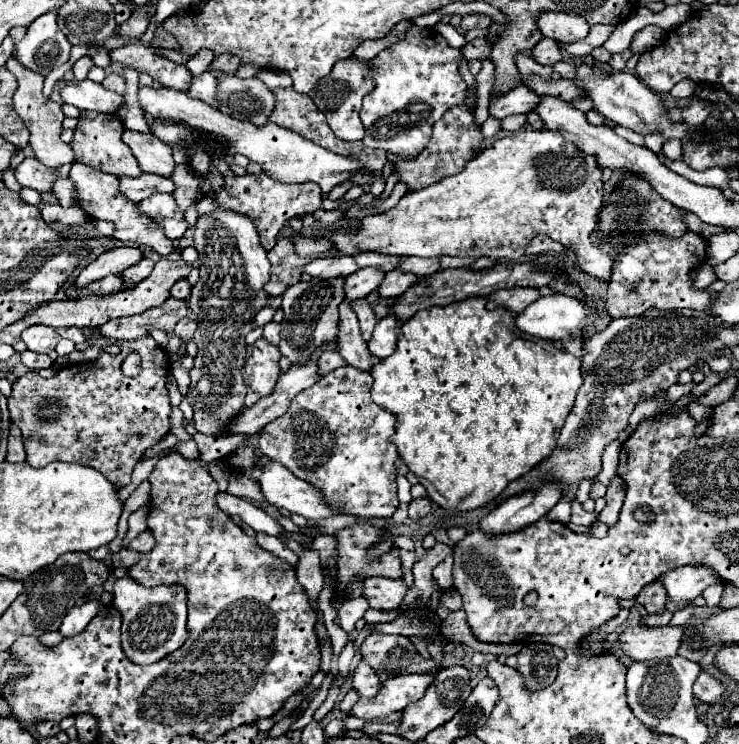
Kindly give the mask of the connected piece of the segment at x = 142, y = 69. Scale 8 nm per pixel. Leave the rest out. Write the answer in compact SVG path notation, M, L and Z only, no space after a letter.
M125 45L125 47L111 49L109 57L111 57L113 63L117 63L117 57L119 57L121 63L127 61L127 67L131 67L131 69L135 69L139 73L151 75L163 87L177 89L177 91L187 91L189 89L191 73L183 65L171 63L169 59L157 55L151 47Z

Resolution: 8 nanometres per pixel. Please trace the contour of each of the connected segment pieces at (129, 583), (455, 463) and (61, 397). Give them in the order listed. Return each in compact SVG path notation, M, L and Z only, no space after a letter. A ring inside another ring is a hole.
M131 577L115 581L113 605L123 617L121 639L125 655L137 665L151 665L179 649L187 639L187 591L181 585L143 587Z
M469 297L463 301L453 301L445 307L429 307L423 311L417 311L417 315L413 315L405 325L401 325L399 329L399 339L397 339L397 349L393 355L389 355L387 359L381 359L377 365L373 365L371 369L371 377L373 377L373 387L371 387L371 397L373 401L385 409L391 411L397 419L395 427L395 435L393 435L393 443L399 449L399 455L403 457L403 461L407 463L409 471L415 473L415 477L419 479L419 483L427 489L427 495L441 505L441 509L445 511L473 511L479 507L485 507L489 501L493 501L511 481L515 481L517 477L525 475L531 467L535 467L543 457L547 457L559 437L559 431L563 427L565 417L569 415L573 403L575 403L575 395L583 383L581 379L581 361L563 351L557 349L553 345L553 341L531 337L522 334L515 329L513 325L513 313L503 307L497 305L493 311L487 309L489 299L487 297Z
M151 335L135 341L113 339L113 345L121 347L119 355L101 351L95 361L81 363L81 365L77 363L65 365L51 379L43 379L37 371L29 371L13 383L13 393L9 397L9 413L11 413L11 421L21 429L23 445L27 451L27 463L31 467L45 467L53 461L79 463L101 471L117 489L121 489L131 483L131 473L143 449L153 447L169 433L171 403L169 403L169 391L165 383L167 383L171 363L167 353L163 349L159 351L159 345L153 341ZM131 351L139 351L143 359L141 373L133 379L121 373L121 363Z

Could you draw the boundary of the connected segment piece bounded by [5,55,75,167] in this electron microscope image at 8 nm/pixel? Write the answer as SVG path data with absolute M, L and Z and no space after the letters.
M15 55L9 57L9 61L5 63L5 67L17 77L17 83L19 83L19 85L17 85L15 95L13 95L13 107L15 107L17 115L23 119L25 127L29 129L29 133L31 133L29 143L31 143L31 147L33 147L33 151L35 151L35 157L37 157L41 163L49 165L49 167L59 167L59 165L63 165L63 163L73 163L73 161L75 161L73 149L59 139L59 135L61 135L61 131L63 131L61 123L63 123L63 119L65 119L65 115L63 115L63 111L61 111L61 105L59 105L59 103L53 103L51 99L45 99L43 93L41 93L45 77L39 75L39 73L35 73L35 71L31 71L31 69L27 69L27 67L21 67L21 63L15 59Z

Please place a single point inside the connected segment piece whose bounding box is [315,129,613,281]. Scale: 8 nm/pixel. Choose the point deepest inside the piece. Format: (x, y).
(530, 182)

